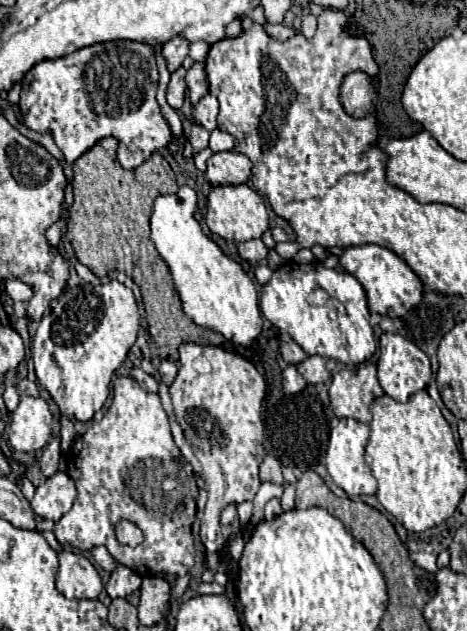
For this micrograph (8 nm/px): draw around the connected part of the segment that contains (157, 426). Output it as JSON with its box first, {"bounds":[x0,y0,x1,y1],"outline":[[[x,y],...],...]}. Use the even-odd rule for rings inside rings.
{"bounds":[54,377,198,577],"outline":[[[116,377],[110,409],[98,423],[74,441],[66,463],[68,475],[76,483],[78,497],[72,509],[54,527],[54,535],[60,545],[68,543],[80,551],[104,545],[118,563],[130,567],[142,577],[184,575],[192,569],[192,523],[196,513],[196,499],[192,499],[192,491],[196,497],[198,487],[192,467],[172,439],[168,415],[156,393],[144,391],[132,377]],[[124,471],[128,471],[132,487],[142,491],[144,507],[132,499],[130,489],[124,485]],[[110,517],[132,517],[132,523],[136,523],[144,533],[142,545],[120,545]]]}

